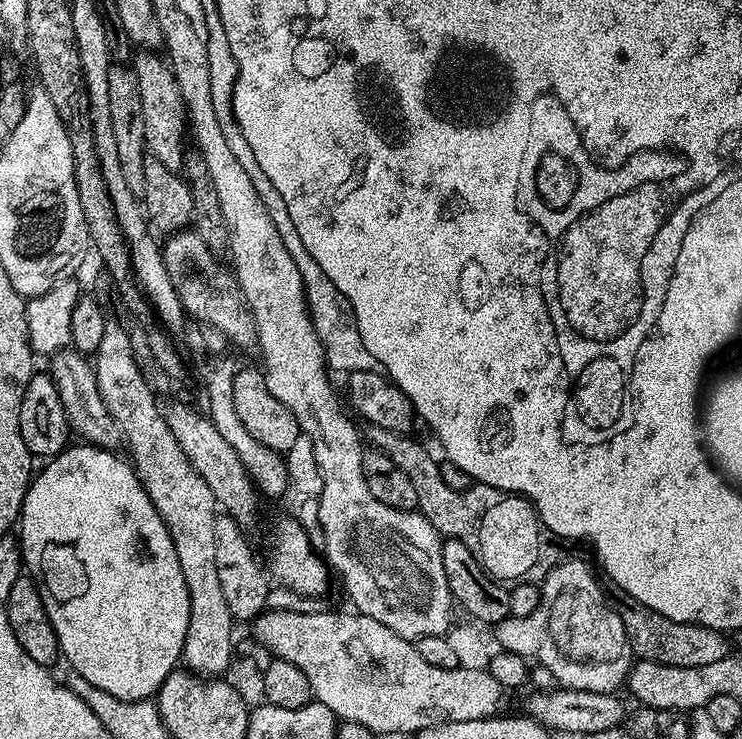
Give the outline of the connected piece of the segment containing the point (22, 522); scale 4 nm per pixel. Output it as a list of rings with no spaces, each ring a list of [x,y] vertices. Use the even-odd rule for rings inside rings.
[[[87,442],[69,446],[63,452],[51,457],[44,469],[35,473],[34,479],[28,485],[28,493],[24,505],[20,508],[18,521],[18,543],[20,559],[27,575],[38,586],[38,594],[42,604],[46,606],[46,614],[56,631],[61,657],[72,667],[71,671],[77,676],[86,678],[94,686],[114,694],[114,698],[123,700],[146,700],[155,697],[160,691],[162,682],[181,663],[186,630],[190,626],[190,596],[186,590],[186,578],[182,578],[182,566],[178,566],[178,554],[174,550],[174,542],[146,490],[136,477],[136,470],[127,459],[119,460],[115,451],[98,448]]]

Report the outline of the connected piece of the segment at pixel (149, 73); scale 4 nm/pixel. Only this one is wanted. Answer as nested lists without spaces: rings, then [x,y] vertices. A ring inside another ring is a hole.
[[[140,50],[135,54],[137,56],[130,61],[130,67],[138,78],[138,94],[142,94],[142,122],[146,126],[144,147],[151,156],[158,158],[158,162],[162,162],[162,166],[173,170],[183,169],[186,164],[184,136],[186,140],[188,111],[178,90],[178,82],[163,55],[152,50]]]

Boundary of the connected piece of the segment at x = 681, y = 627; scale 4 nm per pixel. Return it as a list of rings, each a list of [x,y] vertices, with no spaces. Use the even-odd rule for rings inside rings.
[[[605,583],[603,589],[609,604],[622,618],[633,657],[658,662],[662,666],[707,666],[709,662],[718,662],[726,654],[725,633],[715,632],[713,628],[701,624],[674,622],[650,610],[650,606],[642,606],[642,602],[638,602],[633,596],[625,596],[622,586],[617,584]]]

